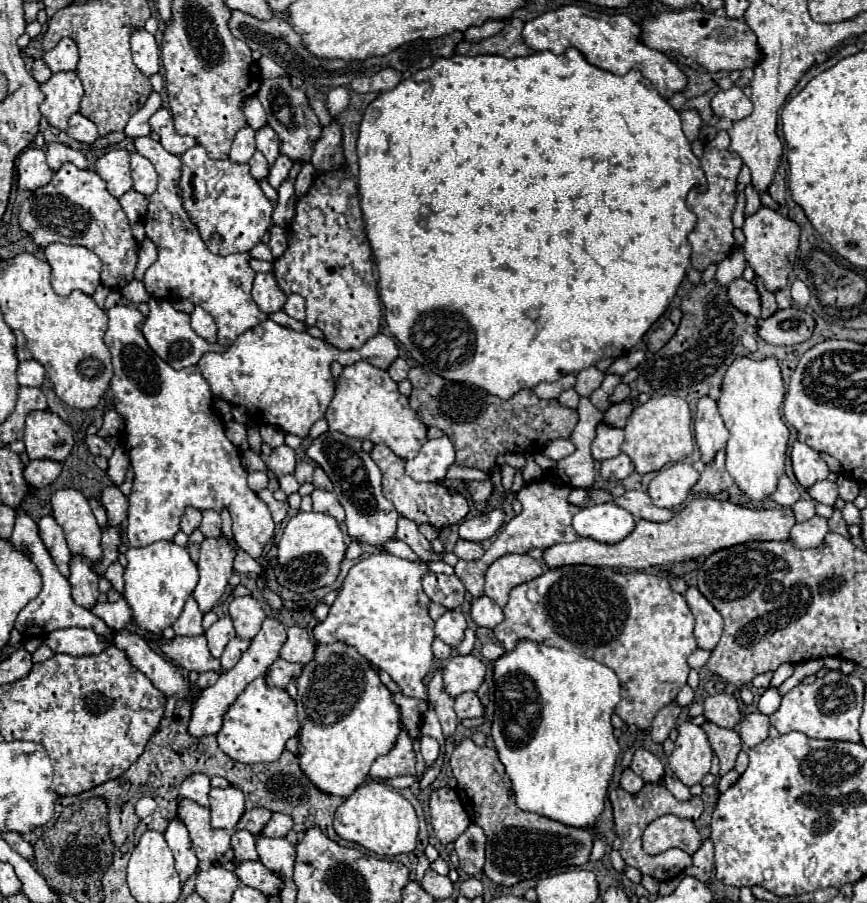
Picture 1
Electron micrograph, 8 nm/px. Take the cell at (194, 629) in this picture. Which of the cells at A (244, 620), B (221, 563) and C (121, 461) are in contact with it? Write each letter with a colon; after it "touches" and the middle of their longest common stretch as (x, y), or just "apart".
A: apart
B: touches (197, 604)
C: apart

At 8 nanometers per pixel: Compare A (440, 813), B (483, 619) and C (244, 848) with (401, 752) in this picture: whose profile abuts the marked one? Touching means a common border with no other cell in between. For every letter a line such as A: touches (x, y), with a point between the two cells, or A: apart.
A: apart
B: apart
C: apart

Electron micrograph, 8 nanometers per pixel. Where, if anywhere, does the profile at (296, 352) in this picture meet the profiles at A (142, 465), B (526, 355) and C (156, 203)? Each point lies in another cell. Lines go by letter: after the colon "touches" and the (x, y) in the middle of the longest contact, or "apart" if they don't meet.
A: touches (205, 381)
B: touches (392, 338)
C: touches (245, 331)

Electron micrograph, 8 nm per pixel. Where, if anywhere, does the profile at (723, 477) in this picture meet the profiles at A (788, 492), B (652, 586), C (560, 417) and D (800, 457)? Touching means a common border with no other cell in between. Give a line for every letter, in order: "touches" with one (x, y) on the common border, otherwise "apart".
A: apart
B: apart
C: apart
D: apart

